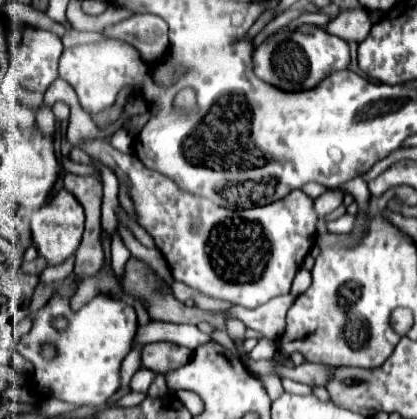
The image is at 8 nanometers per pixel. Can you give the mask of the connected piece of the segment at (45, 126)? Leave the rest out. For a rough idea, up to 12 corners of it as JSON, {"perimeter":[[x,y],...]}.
{"perimeter":[[45,103],[36,114],[36,123],[44,135],[53,138],[55,116]]}

